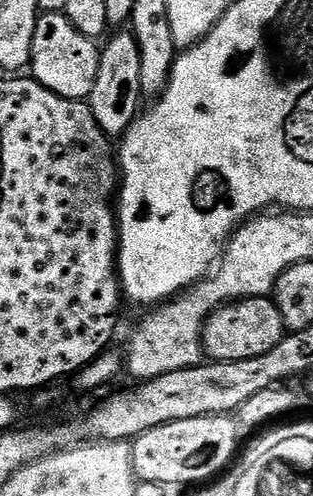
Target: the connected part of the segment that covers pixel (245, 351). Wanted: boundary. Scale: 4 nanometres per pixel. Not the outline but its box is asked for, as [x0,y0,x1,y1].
[203,297,287,362]

